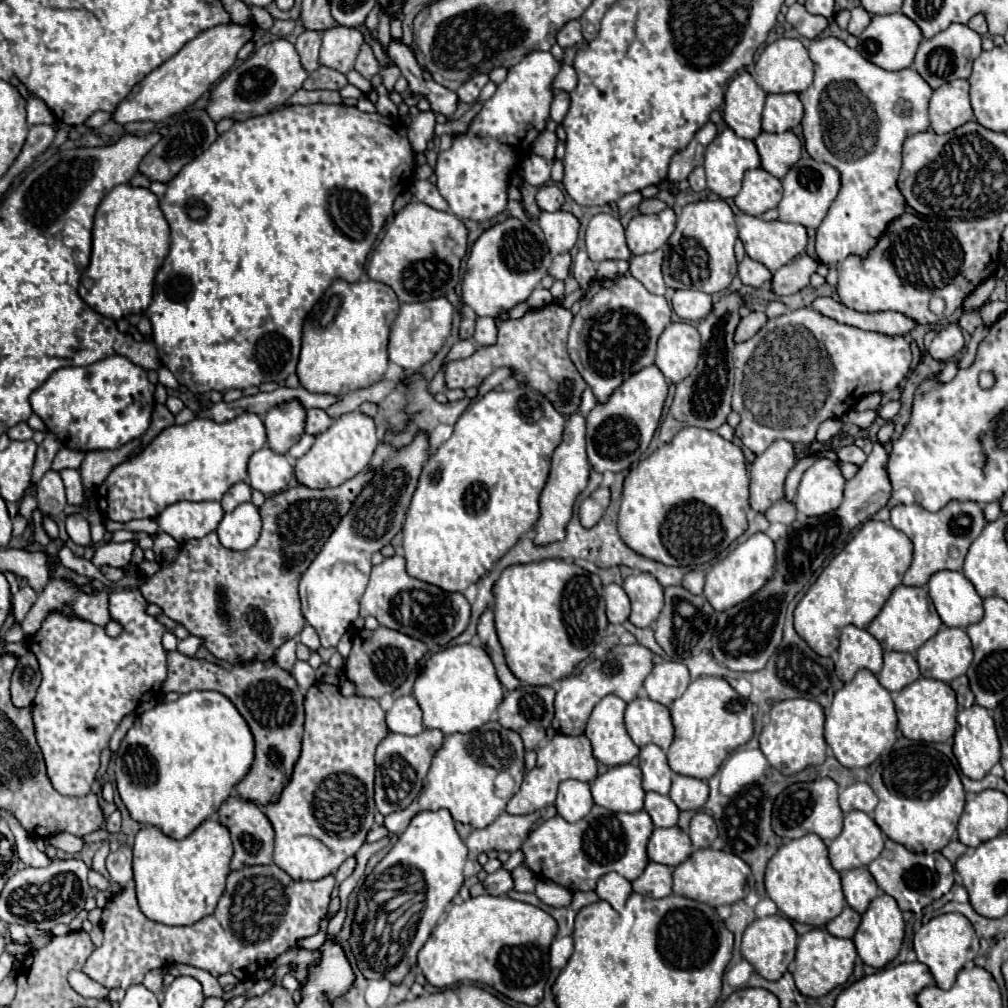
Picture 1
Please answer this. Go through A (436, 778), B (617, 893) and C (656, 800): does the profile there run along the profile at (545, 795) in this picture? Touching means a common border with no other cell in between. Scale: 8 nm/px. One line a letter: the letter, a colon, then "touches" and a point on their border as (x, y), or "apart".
A: touches (522, 780)
B: apart
C: apart

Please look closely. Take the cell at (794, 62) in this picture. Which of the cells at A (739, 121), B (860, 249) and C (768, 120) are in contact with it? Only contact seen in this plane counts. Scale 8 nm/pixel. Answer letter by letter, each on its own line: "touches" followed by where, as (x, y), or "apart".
A: touches (759, 84)
B: touches (812, 68)
C: touches (782, 92)

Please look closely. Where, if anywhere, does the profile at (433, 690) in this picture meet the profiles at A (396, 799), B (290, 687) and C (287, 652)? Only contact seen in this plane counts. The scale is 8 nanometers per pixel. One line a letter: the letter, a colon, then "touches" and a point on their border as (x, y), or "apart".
A: touches (437, 729)
B: apart
C: apart

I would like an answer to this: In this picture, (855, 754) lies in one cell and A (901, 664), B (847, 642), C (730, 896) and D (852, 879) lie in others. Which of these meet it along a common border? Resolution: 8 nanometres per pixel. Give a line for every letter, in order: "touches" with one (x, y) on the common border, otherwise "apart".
A: touches (882, 685)
B: touches (858, 671)
C: apart
D: apart

